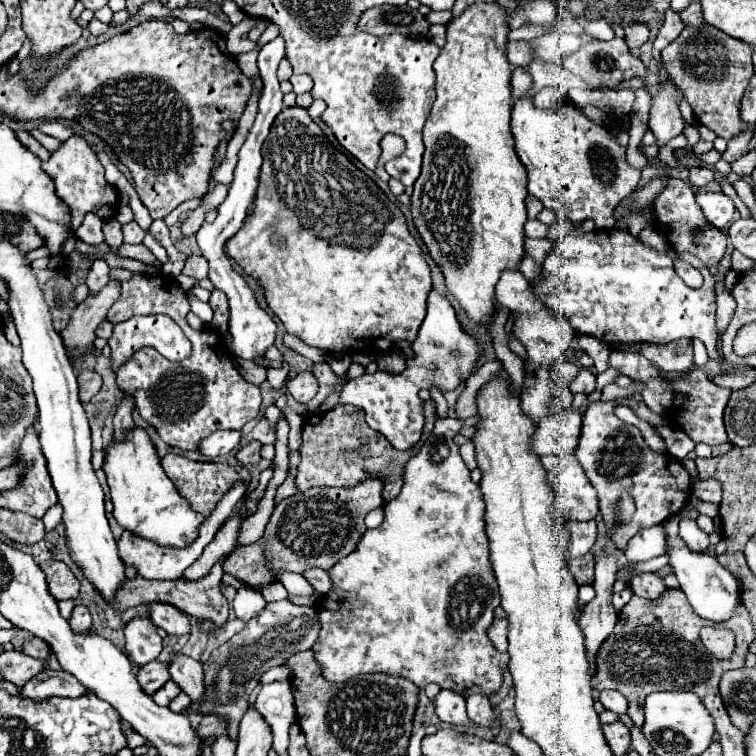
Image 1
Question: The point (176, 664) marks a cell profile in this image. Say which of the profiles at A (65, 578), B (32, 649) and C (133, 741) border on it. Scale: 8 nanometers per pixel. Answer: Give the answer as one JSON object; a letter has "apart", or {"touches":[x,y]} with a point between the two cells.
{"A":"apart","B":"apart","C":"apart"}

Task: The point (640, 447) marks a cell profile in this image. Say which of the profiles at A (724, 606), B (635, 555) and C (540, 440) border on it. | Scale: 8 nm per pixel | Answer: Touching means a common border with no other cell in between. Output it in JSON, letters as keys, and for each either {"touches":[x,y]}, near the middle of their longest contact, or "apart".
{"A":{"touches":[670,516]},"B":{"touches":[637,531]},"C":{"touches":[580,434]}}

